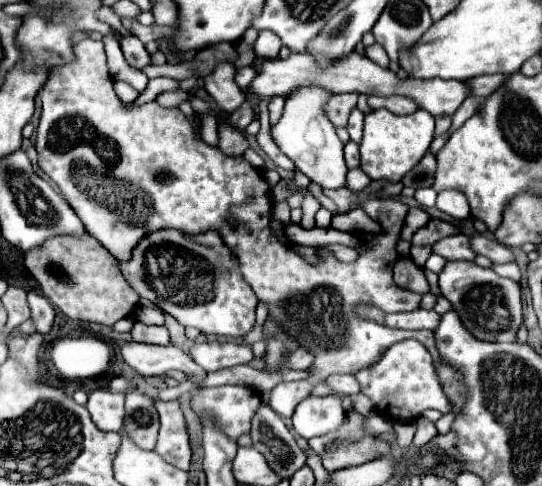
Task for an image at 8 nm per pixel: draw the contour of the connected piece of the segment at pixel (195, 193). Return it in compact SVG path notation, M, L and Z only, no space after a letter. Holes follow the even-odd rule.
M79 40L73 46L75 60L53 66L49 72L49 78L45 86L41 88L39 96L43 102L41 122L37 128L37 154L39 154L39 166L41 170L57 184L69 206L75 210L75 214L81 218L85 230L95 236L115 258L127 260L131 258L133 246L137 246L139 238L145 238L147 234L163 228L175 228L183 234L199 234L207 230L217 230L223 238L223 242L233 248L233 254L239 260L241 272L253 292L259 300L269 304L269 314L283 326L289 334L293 334L301 346L307 346L315 354L315 362L311 366L313 376L301 382L281 382L271 390L269 406L275 408L275 412L283 418L291 418L295 412L295 406L311 394L311 388L327 378L329 374L341 372L341 374L355 374L361 368L367 368L385 354L389 346L395 342L401 342L405 338L415 338L433 356L433 362L439 372L441 386L445 394L449 396L453 404L453 412L461 412L465 402L469 400L469 390L463 384L463 374L457 372L455 366L449 366L441 362L441 354L435 345L433 331L419 330L391 330L379 324L367 324L367 320L359 318L353 308L357 302L369 302L381 308L383 312L405 312L419 308L421 296L415 292L405 292L397 286L393 280L393 267L399 260L397 252L397 240L407 216L407 206L395 198L368 199L361 208L374 221L380 224L383 233L375 236L369 244L361 249L361 254L355 262L339 262L333 256L323 252L323 264L311 266L301 256L297 256L293 250L289 250L283 242L279 242L273 232L269 230L269 218L271 218L271 192L265 178L259 176L259 172L245 162L243 158L231 158L225 156L219 148L207 146L203 140L195 140L193 124L179 108L163 108L157 102L147 102L139 108L123 108L121 100L117 98L113 90L113 78L107 70L107 58L103 50L101 40ZM233 214L237 220L237 226L229 226L225 222L225 216Z

